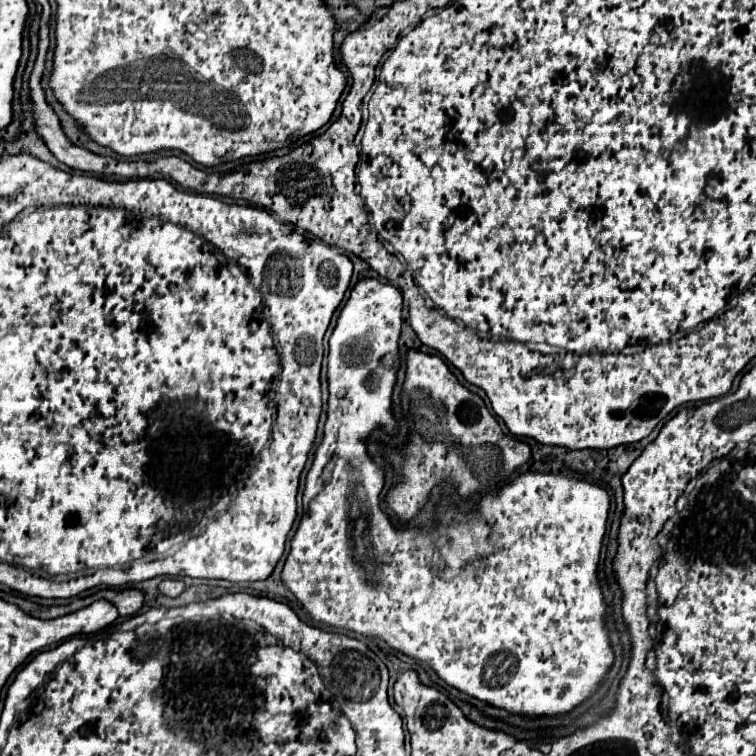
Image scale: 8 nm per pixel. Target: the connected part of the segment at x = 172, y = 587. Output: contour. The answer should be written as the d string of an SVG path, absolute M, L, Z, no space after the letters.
M165 578L165 580L159 584L159 592L165 594L165 596L171 596L171 598L179 596L183 590L185 590L185 582L181 582L181 580Z

